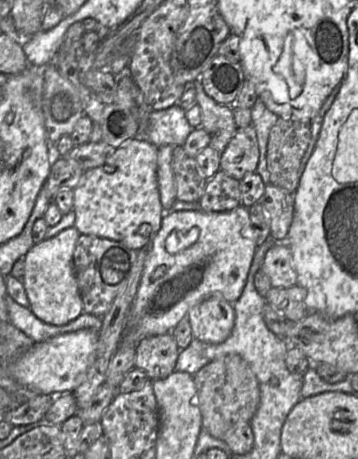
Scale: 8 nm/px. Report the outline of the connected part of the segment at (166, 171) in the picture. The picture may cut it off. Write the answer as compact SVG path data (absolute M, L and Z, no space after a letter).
M163 145L157 154L157 182L161 205L165 212L171 211L176 198L176 185L172 170L173 146Z

